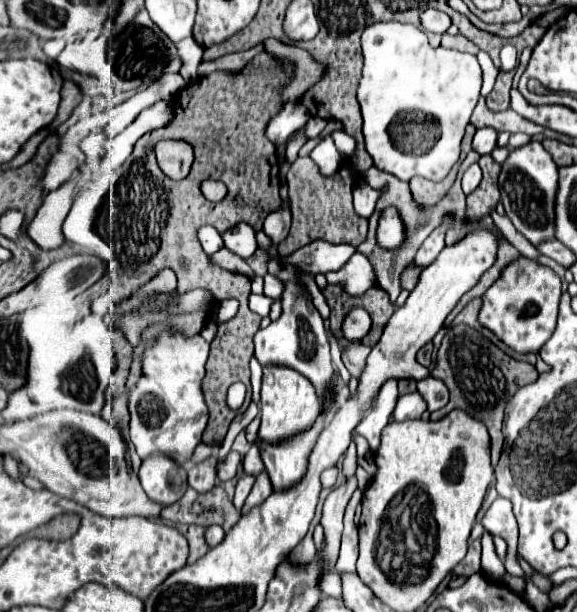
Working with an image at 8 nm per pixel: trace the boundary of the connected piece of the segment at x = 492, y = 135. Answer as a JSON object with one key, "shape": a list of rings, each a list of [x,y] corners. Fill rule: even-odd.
{"shape":[[[480,128],[476,130],[472,148],[480,154],[490,154],[496,148],[496,140],[498,140],[498,132],[494,128]]]}

